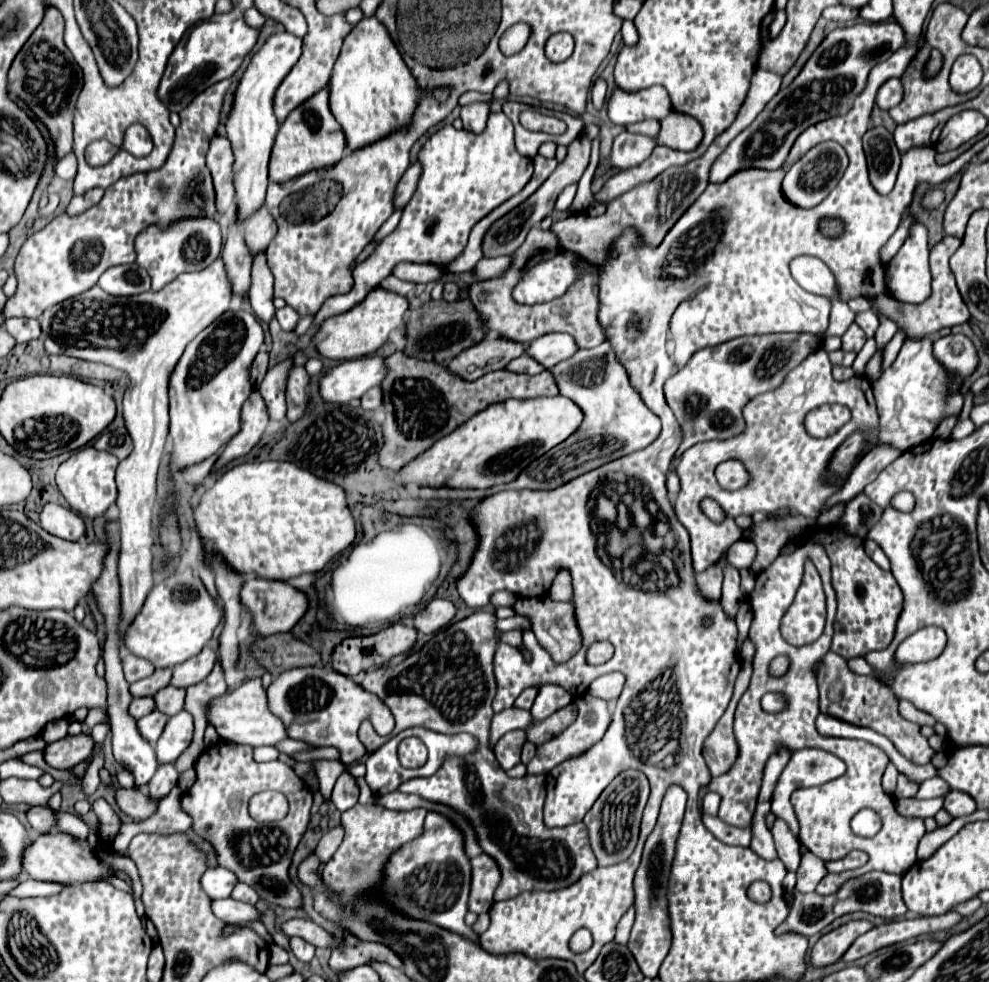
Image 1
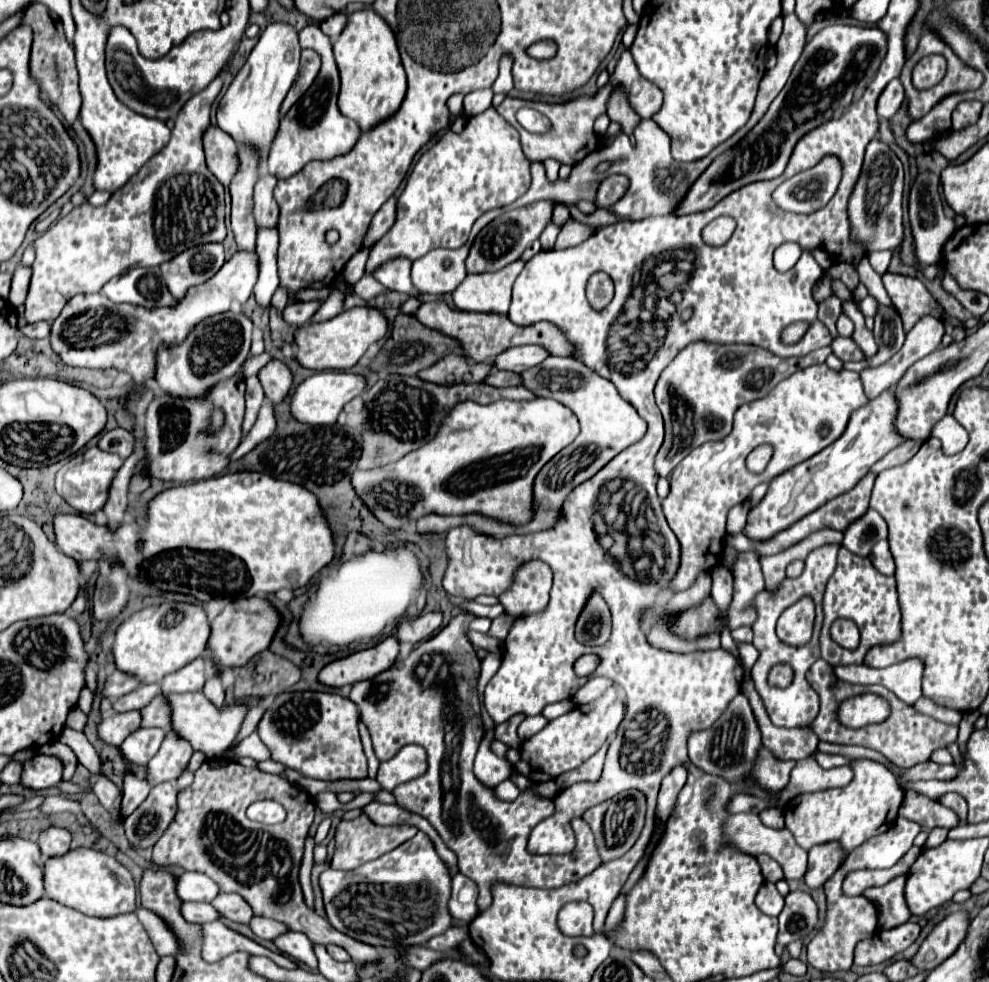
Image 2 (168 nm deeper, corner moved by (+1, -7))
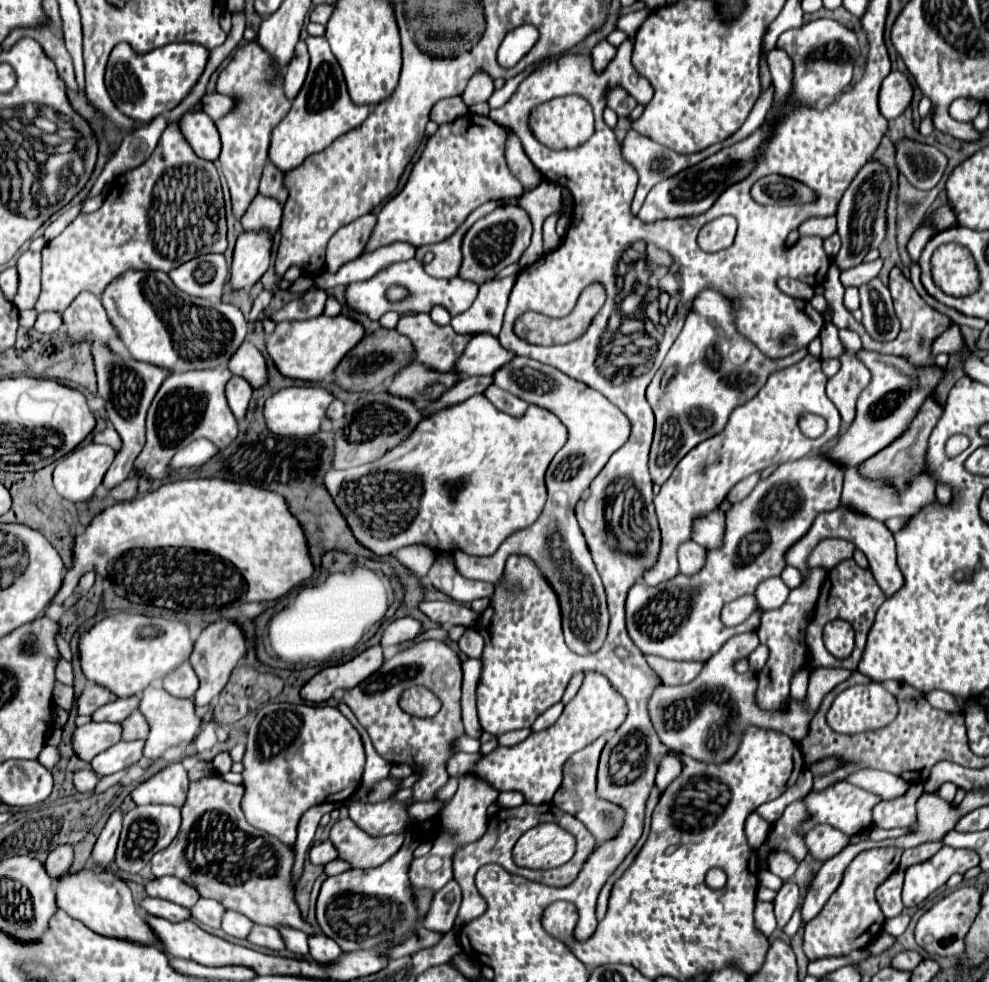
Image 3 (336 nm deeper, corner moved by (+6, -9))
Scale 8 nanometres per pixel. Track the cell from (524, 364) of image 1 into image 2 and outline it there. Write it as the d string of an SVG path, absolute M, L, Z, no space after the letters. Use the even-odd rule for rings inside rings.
M492 370L490 376L486 378L486 384L496 386L496 388L520 386L522 384L522 376L516 374L516 372L508 372L508 370Z

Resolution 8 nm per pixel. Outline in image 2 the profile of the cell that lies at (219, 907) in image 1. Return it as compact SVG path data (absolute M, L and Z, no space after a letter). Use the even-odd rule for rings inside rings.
M184 902L182 916L188 922L198 922L198 924L206 924L222 918L222 914L218 914L218 910L212 904L202 904L202 902Z

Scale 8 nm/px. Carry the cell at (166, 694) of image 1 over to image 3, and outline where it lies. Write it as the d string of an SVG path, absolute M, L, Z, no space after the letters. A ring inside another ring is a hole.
M137 710L129 718L125 718L121 722L121 728L123 728L121 740L125 740L125 742L129 742L129 740L145 740L145 736L149 734L149 726L145 724L145 718Z

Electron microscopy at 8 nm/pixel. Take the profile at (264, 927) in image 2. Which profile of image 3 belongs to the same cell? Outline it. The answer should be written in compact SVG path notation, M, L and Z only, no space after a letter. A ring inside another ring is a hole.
M225 910L223 914L223 922L221 922L221 928L229 934L229 936L237 936L237 938L245 938L249 934L249 928L251 928L251 920L247 916L241 916L239 912L233 912L233 910Z

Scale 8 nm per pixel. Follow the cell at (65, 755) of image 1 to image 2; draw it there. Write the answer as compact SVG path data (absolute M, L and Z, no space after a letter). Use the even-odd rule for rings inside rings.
M36 754L34 758L24 762L22 784L36 790L50 788L62 780L62 772L64 772L64 764L60 762L60 758Z

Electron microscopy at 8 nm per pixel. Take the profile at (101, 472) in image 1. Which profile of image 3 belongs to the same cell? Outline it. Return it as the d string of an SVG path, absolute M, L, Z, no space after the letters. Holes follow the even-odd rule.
M91 442L87 446L75 448L55 466L55 490L71 502L83 502L91 498L101 484L107 468L111 466L113 458L115 450L109 446Z

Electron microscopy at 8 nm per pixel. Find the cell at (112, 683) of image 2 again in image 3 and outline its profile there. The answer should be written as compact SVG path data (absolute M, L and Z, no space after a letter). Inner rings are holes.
M87 684L81 696L77 698L77 714L79 716L91 716L97 708L101 708L107 702L113 702L117 696L113 696L107 688L101 688L97 684Z

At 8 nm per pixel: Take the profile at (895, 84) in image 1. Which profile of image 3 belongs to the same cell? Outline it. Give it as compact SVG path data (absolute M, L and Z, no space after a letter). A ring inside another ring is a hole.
M895 70L883 80L881 94L879 94L879 108L883 116L891 120L901 116L907 110L907 106L911 104L911 98L913 98L911 82L903 72Z

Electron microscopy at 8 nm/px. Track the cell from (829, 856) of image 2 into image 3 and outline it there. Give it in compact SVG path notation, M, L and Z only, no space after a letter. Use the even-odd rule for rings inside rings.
M817 824L807 834L809 836L805 836L805 842L809 846L809 854L813 854L821 862L835 856L849 844L847 836L843 832L837 832L837 828L829 824Z

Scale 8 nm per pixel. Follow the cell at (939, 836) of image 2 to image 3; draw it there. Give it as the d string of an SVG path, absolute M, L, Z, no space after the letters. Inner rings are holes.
M927 842L915 848L909 848L903 852L901 856L901 868L909 868L913 864L921 864L925 860L929 860L933 854L937 854L937 850L941 850L943 844L941 842Z

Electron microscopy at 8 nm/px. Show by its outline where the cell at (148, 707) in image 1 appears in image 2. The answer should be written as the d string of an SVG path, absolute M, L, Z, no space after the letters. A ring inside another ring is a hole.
M130 710L130 712L118 712L112 716L106 716L100 724L98 724L98 734L104 742L118 746L122 744L124 738L128 738L132 732L136 732L142 724L142 714L138 710Z

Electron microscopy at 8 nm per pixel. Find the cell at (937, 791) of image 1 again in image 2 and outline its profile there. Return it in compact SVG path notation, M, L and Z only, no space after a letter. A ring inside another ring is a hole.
M956 792L942 794L942 796L938 798L938 802L944 804L944 806L948 806L948 808L952 808L952 810L960 816L960 820L966 822L966 802L964 802L964 798L962 798L960 794L956 794Z

